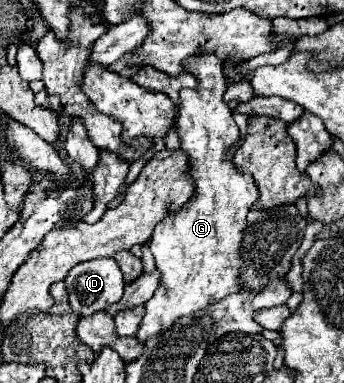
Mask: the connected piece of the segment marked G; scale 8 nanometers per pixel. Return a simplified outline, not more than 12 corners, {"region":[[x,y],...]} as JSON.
{"region":[[222,59],[176,119],[194,197],[150,239],[162,283],[136,337],[240,291],[240,241],[260,197],[240,139]]}

